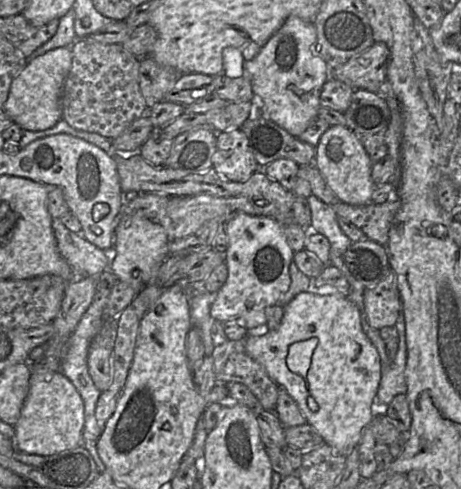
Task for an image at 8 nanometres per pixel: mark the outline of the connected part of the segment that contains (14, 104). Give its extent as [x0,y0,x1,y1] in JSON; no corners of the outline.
[2,47,71,131]

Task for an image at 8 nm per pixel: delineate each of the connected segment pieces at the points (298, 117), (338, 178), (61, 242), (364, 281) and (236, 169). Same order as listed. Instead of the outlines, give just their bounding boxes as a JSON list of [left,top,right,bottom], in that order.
[[243,16,331,137],[314,125,375,206],[52,218,107,281],[343,239,390,288],[211,128,261,182]]

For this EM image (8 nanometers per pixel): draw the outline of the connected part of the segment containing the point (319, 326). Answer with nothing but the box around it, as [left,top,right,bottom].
[244,292,381,458]

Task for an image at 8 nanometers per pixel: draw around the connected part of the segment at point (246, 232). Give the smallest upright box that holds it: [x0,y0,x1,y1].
[210,213,294,329]

